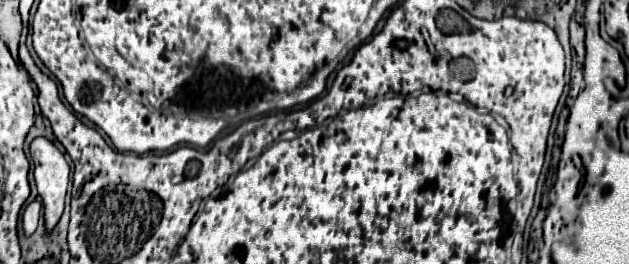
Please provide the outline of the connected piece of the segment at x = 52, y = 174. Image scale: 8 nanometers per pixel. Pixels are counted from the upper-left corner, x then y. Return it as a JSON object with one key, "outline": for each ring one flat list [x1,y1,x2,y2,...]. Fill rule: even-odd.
{"outline":[[36,138,30,146,30,154,34,160,36,188,44,208,44,226,46,234,50,234,64,212,64,198,70,182,70,166,64,154,46,138]]}

